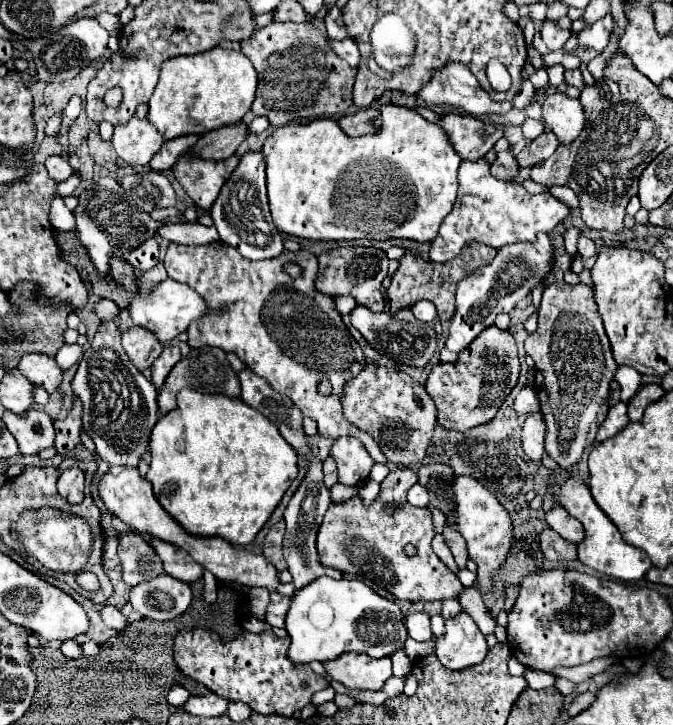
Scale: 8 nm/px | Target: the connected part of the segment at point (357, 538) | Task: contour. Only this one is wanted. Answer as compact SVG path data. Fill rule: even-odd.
M398 468L394 472L390 472L384 482L382 482L382 490L378 494L378 498L366 506L362 502L360 496L352 496L346 502L340 504L330 504L330 508L324 514L324 522L318 530L318 554L320 554L320 562L324 566L336 568L348 576L358 576L362 574L364 578L368 578L370 582L386 588L388 592L392 592L396 598L406 600L406 602L426 602L426 600L446 600L446 598L456 598L458 592L462 590L460 580L456 578L454 572L448 570L448 566L434 554L430 542L434 536L434 524L432 524L432 514L428 508L414 508L406 502L406 492L418 482L418 476L412 468ZM386 504L400 504L400 510L394 516L388 516L384 506ZM406 546L414 546L416 552L414 556L406 554Z

